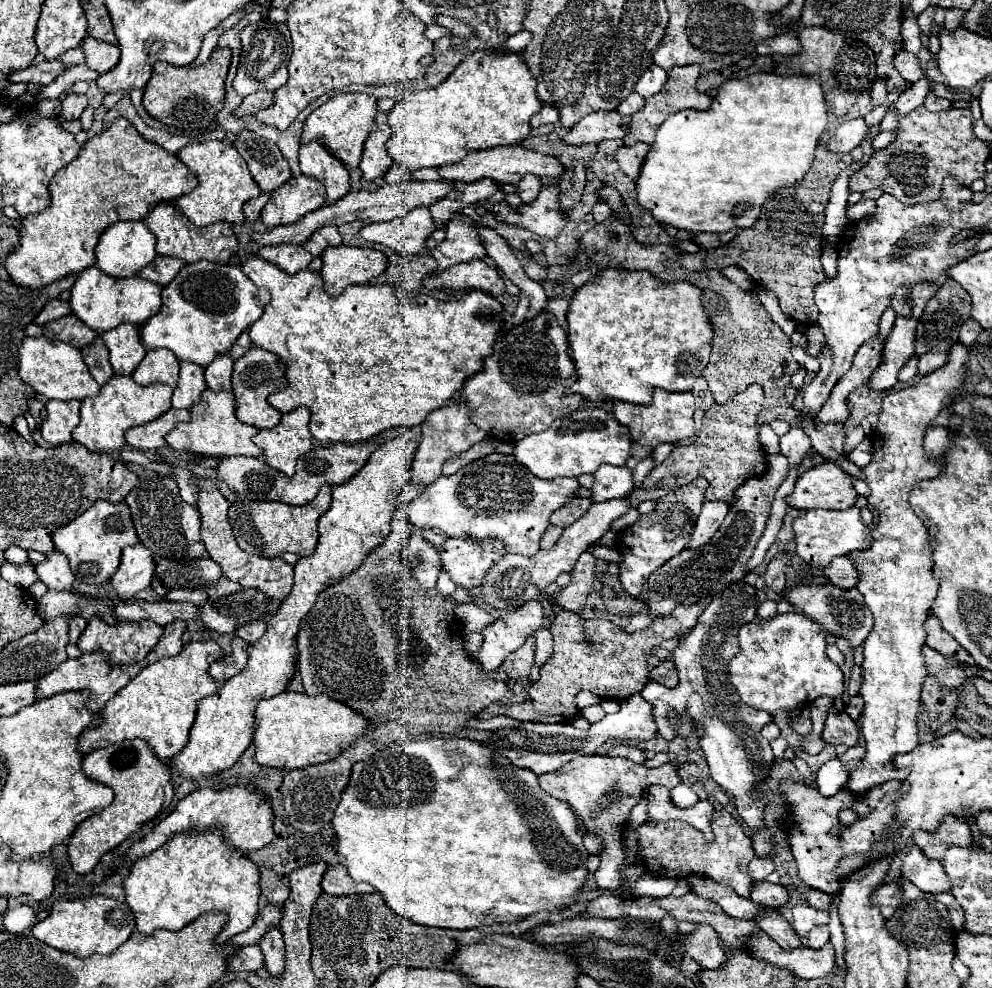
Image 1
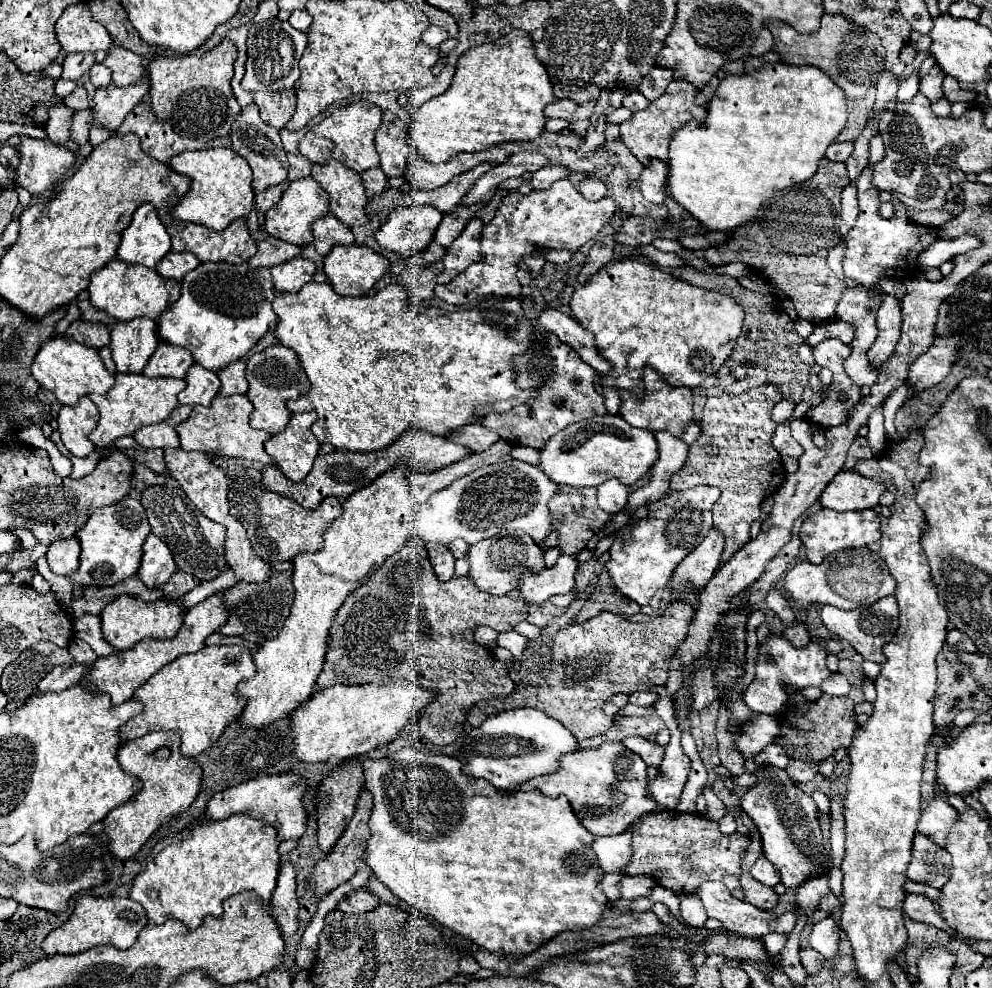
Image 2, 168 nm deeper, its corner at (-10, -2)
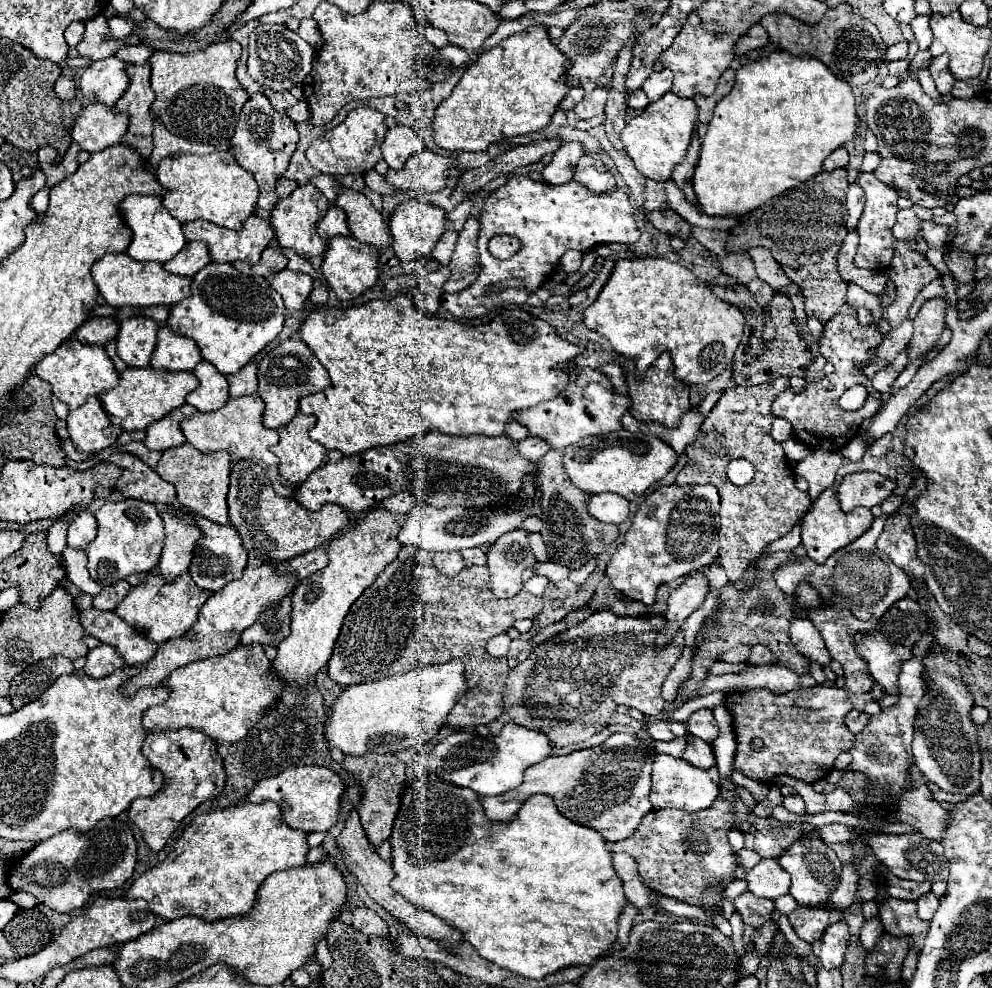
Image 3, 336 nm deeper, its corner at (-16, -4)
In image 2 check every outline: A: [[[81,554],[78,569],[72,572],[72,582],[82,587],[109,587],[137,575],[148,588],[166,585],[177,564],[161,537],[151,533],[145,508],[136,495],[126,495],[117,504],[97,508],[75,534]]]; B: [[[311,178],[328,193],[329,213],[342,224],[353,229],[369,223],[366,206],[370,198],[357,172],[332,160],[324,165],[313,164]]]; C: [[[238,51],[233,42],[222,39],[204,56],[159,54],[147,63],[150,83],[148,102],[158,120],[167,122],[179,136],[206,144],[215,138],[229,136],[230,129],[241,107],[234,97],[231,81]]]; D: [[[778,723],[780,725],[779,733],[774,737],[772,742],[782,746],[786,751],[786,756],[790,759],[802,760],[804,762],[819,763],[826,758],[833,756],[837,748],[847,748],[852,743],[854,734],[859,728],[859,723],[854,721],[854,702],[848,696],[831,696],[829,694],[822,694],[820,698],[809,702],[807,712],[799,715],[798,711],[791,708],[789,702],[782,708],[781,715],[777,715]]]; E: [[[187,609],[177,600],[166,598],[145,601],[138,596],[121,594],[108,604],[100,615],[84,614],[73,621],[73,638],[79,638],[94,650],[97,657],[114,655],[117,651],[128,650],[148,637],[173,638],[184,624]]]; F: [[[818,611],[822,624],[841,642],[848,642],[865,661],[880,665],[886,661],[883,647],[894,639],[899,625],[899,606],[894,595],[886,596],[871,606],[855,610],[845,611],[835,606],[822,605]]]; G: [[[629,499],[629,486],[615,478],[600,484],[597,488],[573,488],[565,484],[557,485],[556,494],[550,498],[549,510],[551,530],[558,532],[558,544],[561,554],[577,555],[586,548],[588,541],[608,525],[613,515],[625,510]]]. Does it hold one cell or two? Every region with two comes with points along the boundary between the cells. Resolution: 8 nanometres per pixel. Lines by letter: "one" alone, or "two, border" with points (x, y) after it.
A: two, border (151, 533), (142, 545), (141, 560), (138, 564), (137, 574)
B: one
C: one
D: one
E: two, border (99, 615), (103, 637), (117, 650)
F: one
G: two, border (597, 488), (597, 503), (603, 510), (612, 515)

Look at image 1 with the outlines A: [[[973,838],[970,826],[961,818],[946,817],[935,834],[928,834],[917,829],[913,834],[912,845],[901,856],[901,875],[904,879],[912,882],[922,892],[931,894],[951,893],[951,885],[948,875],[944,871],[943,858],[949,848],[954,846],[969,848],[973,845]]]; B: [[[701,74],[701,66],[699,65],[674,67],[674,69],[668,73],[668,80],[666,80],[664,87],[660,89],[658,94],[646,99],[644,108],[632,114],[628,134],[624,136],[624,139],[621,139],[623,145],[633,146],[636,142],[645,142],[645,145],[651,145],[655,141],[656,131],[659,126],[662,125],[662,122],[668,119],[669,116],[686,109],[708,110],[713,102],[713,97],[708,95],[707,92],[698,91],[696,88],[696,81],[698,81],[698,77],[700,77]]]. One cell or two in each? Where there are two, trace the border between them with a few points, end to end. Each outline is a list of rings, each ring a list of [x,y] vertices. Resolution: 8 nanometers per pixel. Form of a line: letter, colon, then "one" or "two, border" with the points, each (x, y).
A: two, border (912, 844), (928, 858), (937, 859), (942, 863)
B: one

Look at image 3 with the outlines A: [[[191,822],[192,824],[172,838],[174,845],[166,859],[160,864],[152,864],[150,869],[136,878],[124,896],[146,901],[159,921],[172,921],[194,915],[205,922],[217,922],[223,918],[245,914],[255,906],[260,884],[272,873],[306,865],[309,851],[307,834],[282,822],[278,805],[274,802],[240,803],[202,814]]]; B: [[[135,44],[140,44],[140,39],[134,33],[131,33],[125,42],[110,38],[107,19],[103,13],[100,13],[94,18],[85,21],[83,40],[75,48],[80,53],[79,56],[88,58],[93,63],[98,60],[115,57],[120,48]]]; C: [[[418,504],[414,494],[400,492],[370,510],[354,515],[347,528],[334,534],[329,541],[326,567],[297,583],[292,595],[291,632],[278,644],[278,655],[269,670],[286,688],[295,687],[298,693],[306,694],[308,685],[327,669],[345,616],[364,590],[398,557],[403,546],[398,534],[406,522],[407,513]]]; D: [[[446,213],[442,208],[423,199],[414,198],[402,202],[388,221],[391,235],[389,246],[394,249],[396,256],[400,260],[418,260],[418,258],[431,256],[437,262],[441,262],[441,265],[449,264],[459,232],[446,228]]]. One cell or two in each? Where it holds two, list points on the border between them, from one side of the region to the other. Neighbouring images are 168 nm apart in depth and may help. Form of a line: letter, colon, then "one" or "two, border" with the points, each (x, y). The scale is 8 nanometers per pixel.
A: one
B: one
C: two, border (381, 502), (394, 513), (406, 514)
D: two, border (447, 229), (431, 249), (431, 255)

